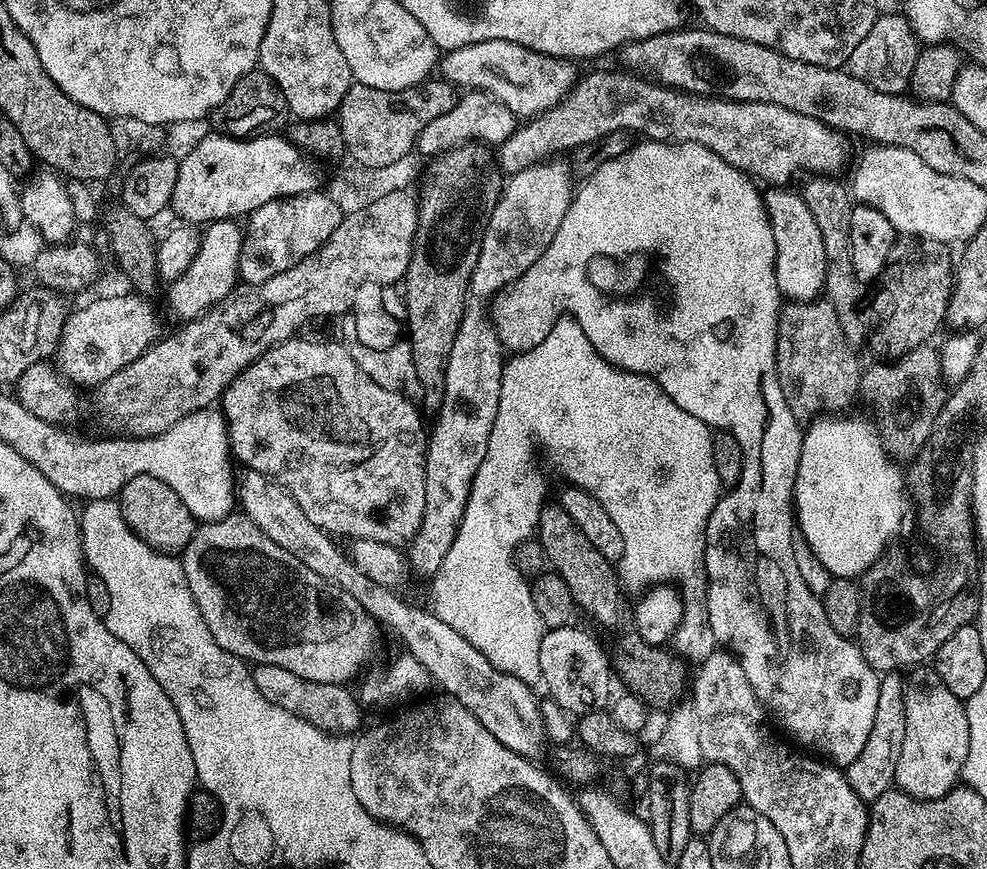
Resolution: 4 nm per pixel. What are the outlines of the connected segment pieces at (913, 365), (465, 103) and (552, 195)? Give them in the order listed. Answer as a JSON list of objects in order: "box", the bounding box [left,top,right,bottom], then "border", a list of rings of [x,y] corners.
[{"box":[858,343,946,462],"border":[[[931,343],[920,344],[905,356],[899,356],[891,362],[872,362],[876,364],[870,365],[869,368],[867,365],[863,369],[858,385],[859,395],[876,404],[875,419],[878,421],[880,435],[884,438],[884,447],[887,448],[889,456],[900,462],[911,461],[920,453],[920,447],[930,438],[936,421],[941,419],[940,411],[946,399],[946,379],[940,364],[939,351],[932,347]]]},{"box":[415,90,518,158],"border":[[[468,90],[457,99],[456,105],[446,114],[434,118],[418,134],[415,151],[424,158],[435,158],[451,148],[457,148],[461,144],[479,142],[485,146],[499,146],[518,127],[518,118],[502,102],[486,92]]]},{"box":[406,158,574,578],"border":[[[549,158],[507,177],[503,181],[500,197],[482,234],[478,262],[474,262],[474,274],[470,274],[468,302],[464,305],[464,317],[458,326],[458,334],[454,334],[454,346],[450,346],[450,354],[446,362],[444,401],[440,411],[435,413],[436,425],[433,428],[431,425],[428,436],[428,452],[424,456],[426,506],[420,529],[416,531],[406,548],[406,559],[409,565],[413,569],[424,568],[425,577],[428,578],[436,575],[438,566],[442,566],[442,558],[446,558],[446,553],[454,542],[454,534],[458,534],[458,526],[462,522],[466,502],[470,498],[474,474],[478,474],[478,466],[482,466],[482,458],[486,458],[490,430],[498,414],[498,398],[502,394],[502,370],[506,363],[506,349],[500,343],[500,335],[496,333],[496,326],[492,323],[490,305],[508,285],[522,278],[522,274],[526,274],[526,270],[530,270],[530,266],[534,266],[534,262],[542,258],[546,246],[550,246],[554,234],[558,234],[558,226],[562,226],[562,218],[566,218],[566,210],[574,195],[572,172],[560,160],[563,159]]]}]

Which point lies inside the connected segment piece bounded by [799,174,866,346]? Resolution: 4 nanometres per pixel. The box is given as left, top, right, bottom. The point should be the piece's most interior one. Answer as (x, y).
(831, 201)

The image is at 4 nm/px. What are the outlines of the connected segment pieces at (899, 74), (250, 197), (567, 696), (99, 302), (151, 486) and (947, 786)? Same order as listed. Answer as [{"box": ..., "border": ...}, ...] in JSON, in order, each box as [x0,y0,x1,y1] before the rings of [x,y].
[{"box":[846,14,922,96],"border":[[[880,14],[869,34],[850,54],[846,68],[854,78],[862,78],[862,82],[874,86],[874,90],[899,96],[909,91],[915,62],[918,61],[921,49],[922,41],[916,36],[907,18],[902,14],[896,16]]]},{"box":[170,134,321,226],"border":[[[256,134],[245,139],[211,135],[202,137],[179,161],[170,208],[189,225],[207,226],[215,220],[244,218],[266,202],[301,196],[321,187],[321,165],[283,135]]]},{"box":[540,626,614,717],"border":[[[580,626],[547,629],[542,638],[540,655],[540,678],[543,687],[548,687],[547,695],[555,699],[568,714],[576,712],[577,717],[607,709],[613,695],[612,680],[614,684],[609,653],[604,653],[603,646],[582,629]]]},{"box":[54,294,161,390],"border":[[[140,294],[132,296],[100,296],[89,304],[81,306],[77,312],[67,313],[64,329],[61,331],[60,340],[56,344],[54,364],[61,376],[65,376],[71,384],[83,386],[89,390],[95,389],[103,380],[116,376],[130,362],[134,362],[146,351],[151,344],[161,339],[160,324],[156,321],[156,312],[152,309],[151,299]]]},{"box":[118,476,198,554],"border":[[[139,476],[130,478],[126,486],[118,494],[122,518],[154,550],[169,554],[183,553],[184,547],[192,541],[192,535],[196,533],[198,521],[186,508],[179,494],[175,493],[170,486],[158,478]]]},{"box":[894,666,970,799],"border":[[[920,666],[907,673],[904,682],[904,701],[906,702],[906,738],[902,742],[902,754],[898,758],[896,779],[894,781],[895,787],[904,791],[908,795],[912,795],[916,799],[938,799],[941,796],[946,795],[950,789],[957,787],[958,781],[961,779],[964,771],[966,754],[970,750],[970,722],[966,718],[965,701],[960,700],[954,694],[950,694],[950,689],[946,687],[946,682],[942,682],[942,678],[938,678],[938,674],[928,666]]]}]

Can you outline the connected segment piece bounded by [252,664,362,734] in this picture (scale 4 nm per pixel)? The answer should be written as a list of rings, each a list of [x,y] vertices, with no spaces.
[[[257,664],[252,668],[254,686],[258,686],[258,694],[274,702],[274,706],[282,706],[282,710],[290,710],[290,714],[298,714],[310,726],[318,726],[333,734],[352,734],[360,724],[362,705],[354,695],[351,687],[330,682],[310,682],[306,678],[298,678],[298,674],[290,674],[290,670],[282,670],[282,666]]]

